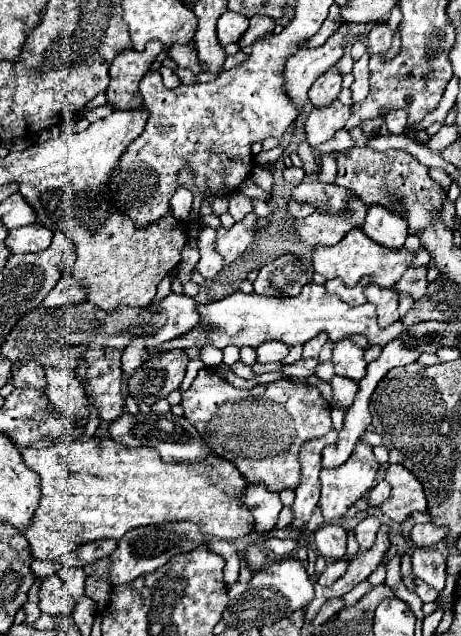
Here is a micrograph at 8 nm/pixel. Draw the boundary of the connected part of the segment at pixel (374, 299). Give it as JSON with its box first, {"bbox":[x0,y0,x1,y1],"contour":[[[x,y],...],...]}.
{"bbox":[365,285,399,327],"contour":[[[367,285],[365,287],[365,297],[367,297],[367,301],[377,305],[377,321],[379,321],[381,327],[387,327],[387,325],[391,325],[399,319],[399,311],[397,311],[399,295],[393,289]]]}

